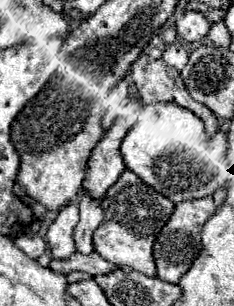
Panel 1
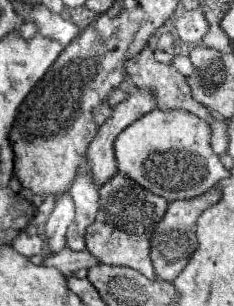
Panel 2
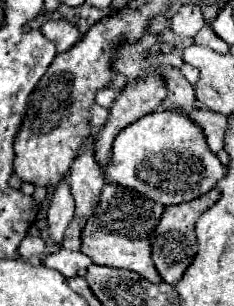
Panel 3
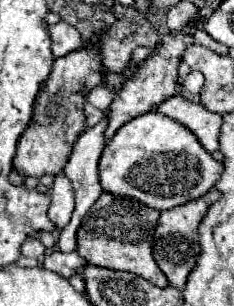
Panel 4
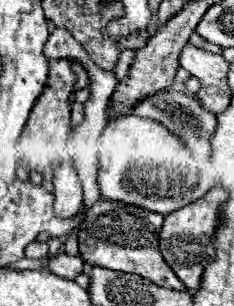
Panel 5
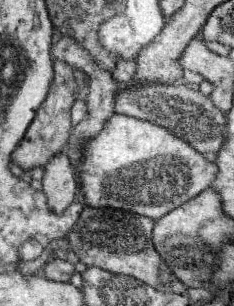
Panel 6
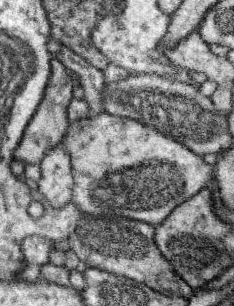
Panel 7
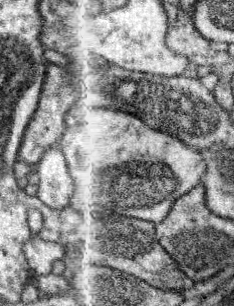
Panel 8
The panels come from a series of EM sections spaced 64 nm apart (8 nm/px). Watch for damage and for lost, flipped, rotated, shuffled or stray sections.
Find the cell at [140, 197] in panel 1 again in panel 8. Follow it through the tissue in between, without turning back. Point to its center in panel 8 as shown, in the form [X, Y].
[131, 245]

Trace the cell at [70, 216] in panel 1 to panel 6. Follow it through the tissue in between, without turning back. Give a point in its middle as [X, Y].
[59, 184]

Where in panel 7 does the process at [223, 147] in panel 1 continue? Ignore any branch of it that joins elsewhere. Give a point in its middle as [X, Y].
[178, 109]

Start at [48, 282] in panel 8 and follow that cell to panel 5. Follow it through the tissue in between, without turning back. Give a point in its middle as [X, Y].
[71, 267]

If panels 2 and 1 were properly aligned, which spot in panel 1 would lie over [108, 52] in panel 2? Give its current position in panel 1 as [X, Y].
[104, 49]

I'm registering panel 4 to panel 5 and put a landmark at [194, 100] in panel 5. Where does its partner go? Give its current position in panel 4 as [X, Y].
[200, 100]

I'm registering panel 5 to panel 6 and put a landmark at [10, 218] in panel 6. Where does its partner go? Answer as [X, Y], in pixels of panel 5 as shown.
[16, 218]

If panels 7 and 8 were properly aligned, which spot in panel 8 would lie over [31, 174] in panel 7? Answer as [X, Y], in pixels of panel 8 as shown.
[31, 180]

